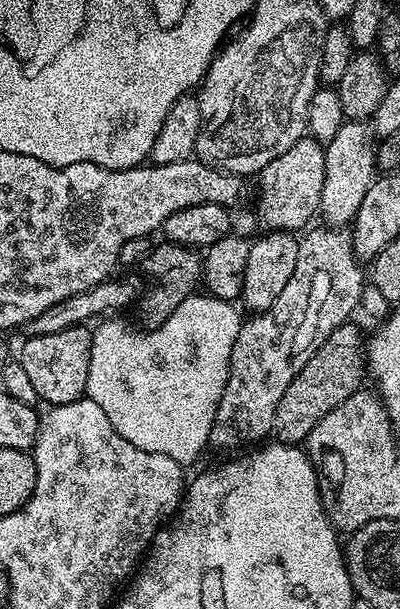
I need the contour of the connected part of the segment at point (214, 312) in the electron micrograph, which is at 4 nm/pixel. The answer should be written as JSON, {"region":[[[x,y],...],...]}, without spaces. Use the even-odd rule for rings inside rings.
{"region":[[[194,293],[158,327],[132,331],[127,324],[117,320],[120,318],[109,317],[100,324],[101,328],[93,331],[85,395],[107,413],[107,421],[115,425],[119,437],[147,453],[163,453],[182,465],[195,462],[201,450],[209,447],[211,425],[227,385],[231,349],[243,322],[243,315],[233,306],[230,300],[217,299],[208,293]]]}

